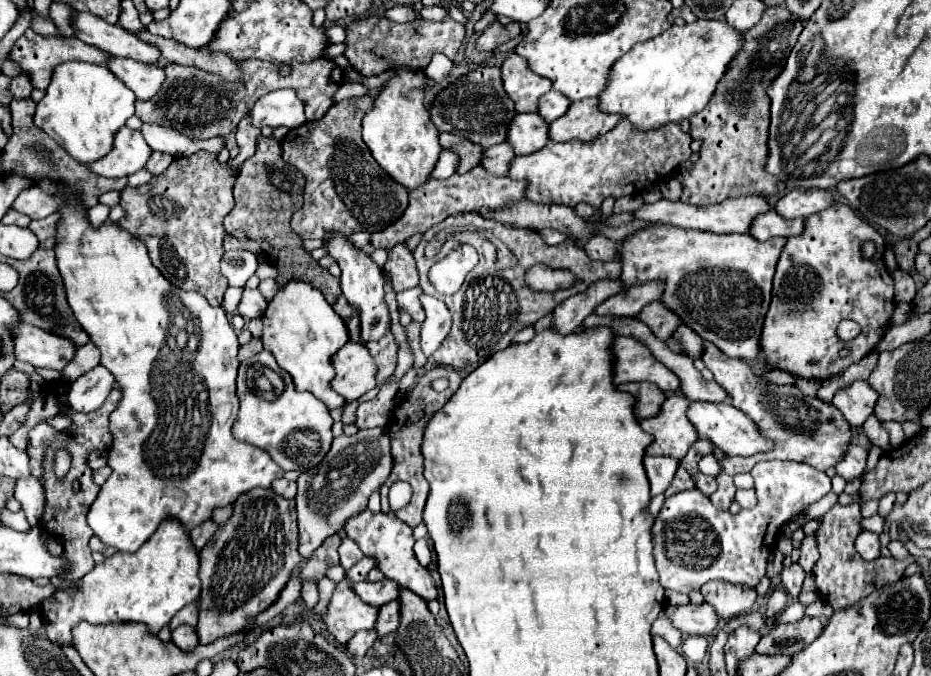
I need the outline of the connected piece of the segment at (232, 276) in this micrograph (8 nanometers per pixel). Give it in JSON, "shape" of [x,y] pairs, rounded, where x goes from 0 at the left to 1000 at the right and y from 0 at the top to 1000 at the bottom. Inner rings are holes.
{"shape":[[[243,371],[238,380],[238,407],[245,413],[245,425],[262,425],[275,395],[275,377],[269,371]]]}

